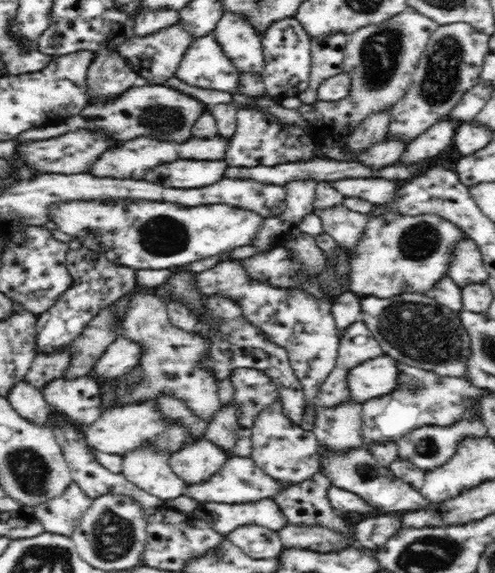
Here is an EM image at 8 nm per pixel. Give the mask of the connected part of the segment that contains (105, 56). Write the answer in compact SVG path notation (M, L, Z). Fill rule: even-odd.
M107 49L97 53L88 68L86 95L89 101L105 101L119 97L141 82L139 74L121 53L116 49Z

